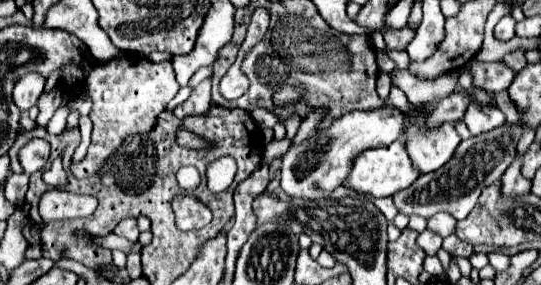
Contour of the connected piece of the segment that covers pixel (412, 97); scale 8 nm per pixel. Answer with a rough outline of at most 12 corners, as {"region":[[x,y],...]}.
{"region":[[395,69],[395,85],[409,103],[435,103],[457,89],[459,69],[417,79]]}

